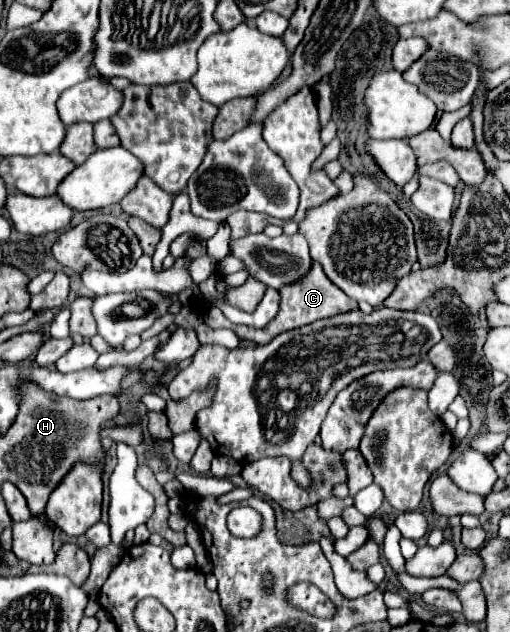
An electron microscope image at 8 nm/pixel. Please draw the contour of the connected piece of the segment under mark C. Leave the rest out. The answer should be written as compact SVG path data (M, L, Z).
M317 261L311 263L311 269L307 271L307 275L295 283L289 283L289 285L283 285L279 289L281 293L281 309L275 317L275 321L263 329L251 329L251 327L245 327L245 325L235 325L235 323L229 323L227 317L219 311L217 307L217 327L227 327L227 329L233 329L237 333L237 329L243 329L243 333L239 331L237 337L243 339L243 341L251 341L255 345L265 345L267 341L271 341L275 335L283 333L283 331L291 331L291 329L299 329L307 323L313 323L317 319L325 319L325 317L333 317L333 315L339 315L339 313L347 313L347 311L353 311L357 309L357 303L351 301L337 285L333 285L327 275L323 273L321 265Z

